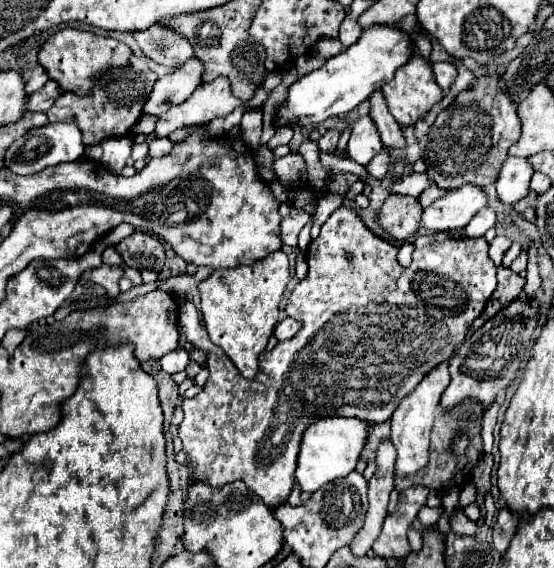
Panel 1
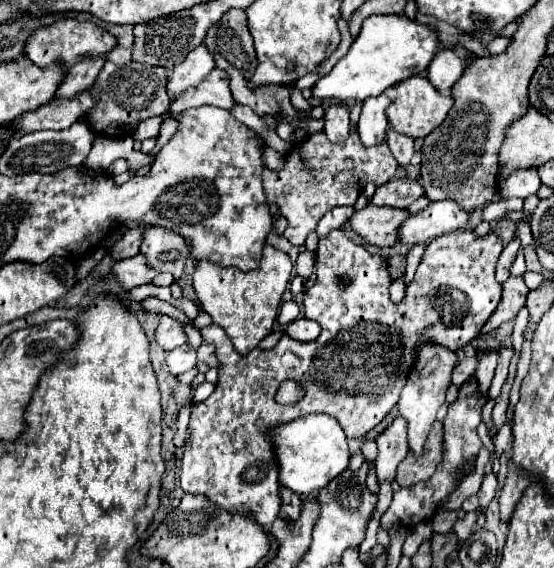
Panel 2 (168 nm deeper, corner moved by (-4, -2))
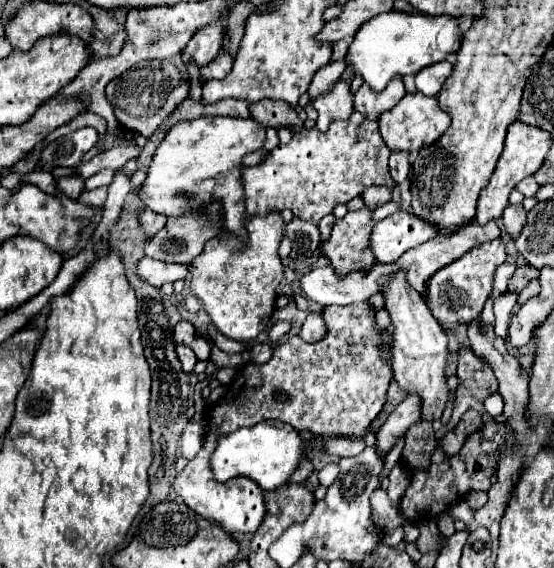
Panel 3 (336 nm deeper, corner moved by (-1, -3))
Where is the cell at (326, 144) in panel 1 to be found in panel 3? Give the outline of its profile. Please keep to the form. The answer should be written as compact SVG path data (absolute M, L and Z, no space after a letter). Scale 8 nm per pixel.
M337 81L335 87L313 101L313 107L319 111L317 127L325 133L329 125L337 119L347 119L353 113L353 95L347 81Z

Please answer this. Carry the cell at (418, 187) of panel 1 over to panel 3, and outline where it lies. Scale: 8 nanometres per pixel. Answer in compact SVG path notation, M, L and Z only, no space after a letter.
M379 185L379 187L371 187L363 191L363 201L369 209L377 209L381 205L385 205L387 201L391 201L391 189L387 185Z

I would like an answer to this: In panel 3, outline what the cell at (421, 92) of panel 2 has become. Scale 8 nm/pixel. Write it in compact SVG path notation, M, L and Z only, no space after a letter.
M407 93L393 109L381 113L379 127L385 143L393 151L419 151L425 145L431 145L439 139L439 135L445 133L445 129L451 125L451 117L439 107L437 97L427 97L423 93Z

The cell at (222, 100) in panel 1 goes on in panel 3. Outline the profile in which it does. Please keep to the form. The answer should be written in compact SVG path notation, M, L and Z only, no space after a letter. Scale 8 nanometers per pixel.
M219 53L209 65L201 67L201 83L207 83L209 79L223 79L231 71L233 61L227 57L227 53Z

